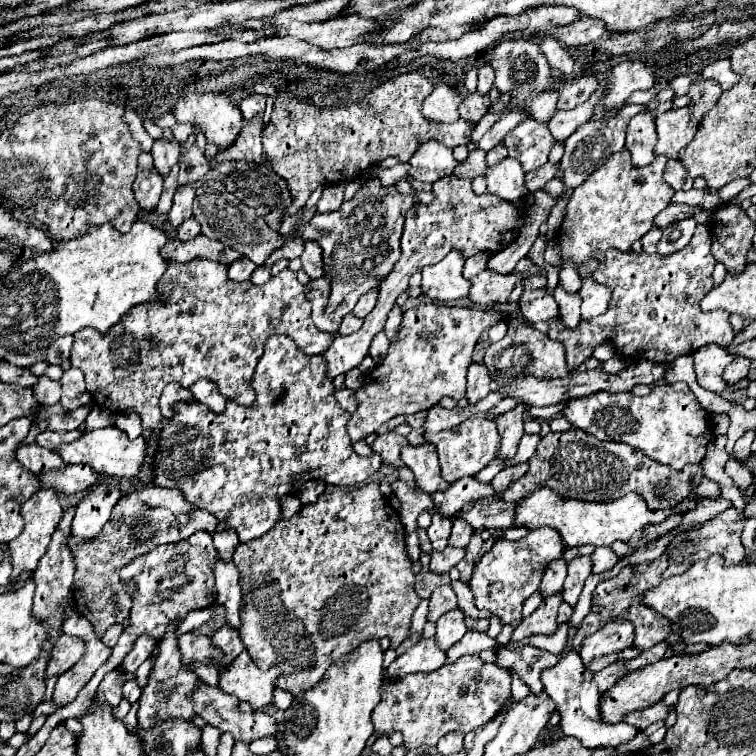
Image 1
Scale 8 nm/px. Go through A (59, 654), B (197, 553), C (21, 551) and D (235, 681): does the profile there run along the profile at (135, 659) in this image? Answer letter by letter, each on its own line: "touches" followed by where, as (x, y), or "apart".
A: apart
B: touches (135, 642)
C: apart
D: apart

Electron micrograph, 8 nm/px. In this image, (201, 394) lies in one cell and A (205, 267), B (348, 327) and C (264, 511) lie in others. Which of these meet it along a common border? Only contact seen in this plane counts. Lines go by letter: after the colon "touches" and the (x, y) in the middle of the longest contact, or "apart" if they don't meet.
A: touches (211, 381)
B: apart
C: touches (209, 408)

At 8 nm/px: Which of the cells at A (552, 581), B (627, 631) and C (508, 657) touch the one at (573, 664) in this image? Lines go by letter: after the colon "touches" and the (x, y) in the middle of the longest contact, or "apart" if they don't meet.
A: apart
B: touches (581, 659)
C: touches (543, 671)

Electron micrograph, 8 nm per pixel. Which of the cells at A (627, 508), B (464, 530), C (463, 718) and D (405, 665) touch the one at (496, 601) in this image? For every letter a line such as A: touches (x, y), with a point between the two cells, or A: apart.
A: touches (553, 529)
B: apart
C: apart
D: apart

